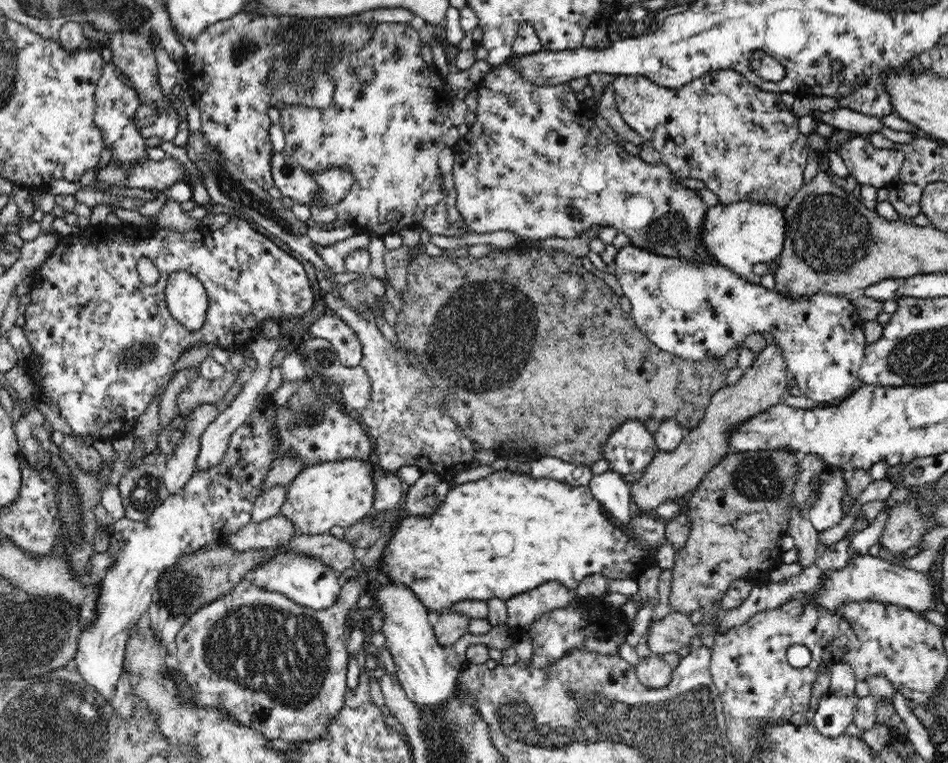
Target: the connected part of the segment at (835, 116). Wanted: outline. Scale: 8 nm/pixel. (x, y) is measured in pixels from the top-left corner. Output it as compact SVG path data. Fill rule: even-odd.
M840 106L832 112L814 111L811 114L819 118L818 122L829 124L834 129L846 130L851 135L868 136L870 133L878 133L883 126L881 120L875 116Z

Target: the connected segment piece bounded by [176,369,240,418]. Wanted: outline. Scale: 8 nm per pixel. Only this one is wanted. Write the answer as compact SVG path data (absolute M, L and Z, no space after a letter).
M226 371L223 377L216 380L199 376L176 396L176 412L184 418L191 409L201 404L220 402L238 377L239 371Z

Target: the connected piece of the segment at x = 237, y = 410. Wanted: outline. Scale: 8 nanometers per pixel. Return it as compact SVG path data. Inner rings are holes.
M261 337L254 338L247 345L252 351L252 356L256 358L256 368L251 378L243 384L241 391L234 397L234 399L228 404L227 408L224 410L219 410L219 413L216 415L216 418L213 421L210 421L210 424L207 424L207 427L204 429L204 432L200 437L200 452L198 458L196 459L196 468L195 471L208 471L214 464L218 464L224 456L224 452L228 450L228 442L232 433L240 426L244 424L244 420L252 414L255 410L259 408L262 402L267 396L266 384L270 378L270 371L272 369L272 356L274 352L280 350L280 340L267 340Z

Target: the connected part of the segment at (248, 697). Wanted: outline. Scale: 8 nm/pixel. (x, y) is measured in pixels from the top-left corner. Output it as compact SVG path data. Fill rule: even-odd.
M354 576L346 579L341 585L341 593L338 600L325 611L313 611L300 603L290 600L280 592L270 592L266 589L256 587L250 578L242 579L228 594L224 594L214 602L203 605L189 616L187 623L176 633L176 661L178 669L185 677L185 682L194 691L194 700L198 707L208 707L210 709L220 709L228 715L228 719L235 719L239 724L248 728L254 728L264 735L266 739L282 739L286 742L312 742L320 740L322 736L328 736L328 725L335 719L340 710L344 708L344 696L347 691L348 661L350 653L346 647L344 636L346 636L346 626L349 623L348 614L350 610L358 604L358 599L365 590L364 578Z

